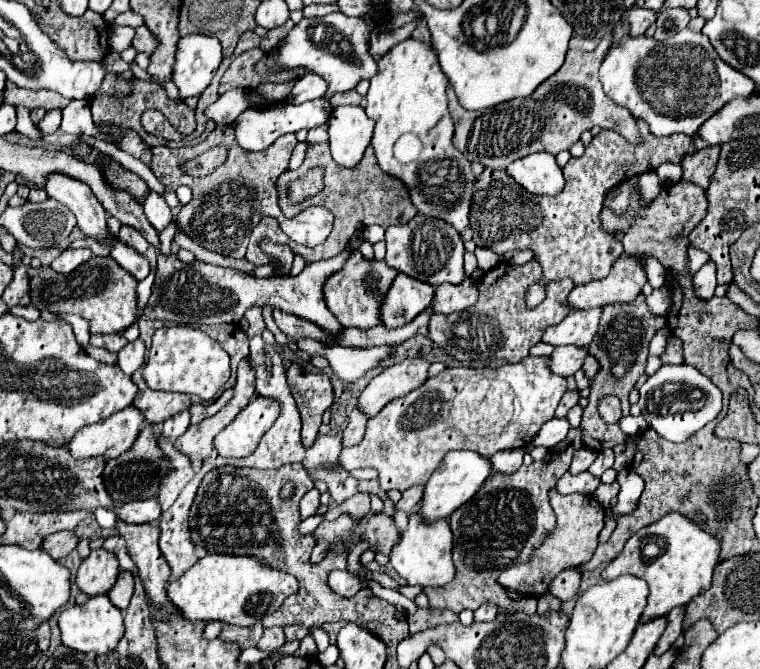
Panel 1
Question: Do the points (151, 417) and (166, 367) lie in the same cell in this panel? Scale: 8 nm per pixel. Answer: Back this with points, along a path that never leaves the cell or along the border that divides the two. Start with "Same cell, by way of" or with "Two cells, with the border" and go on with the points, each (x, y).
Two cells, with the border (143, 373), (143, 378), (150, 389), (196, 395), (204, 403)

